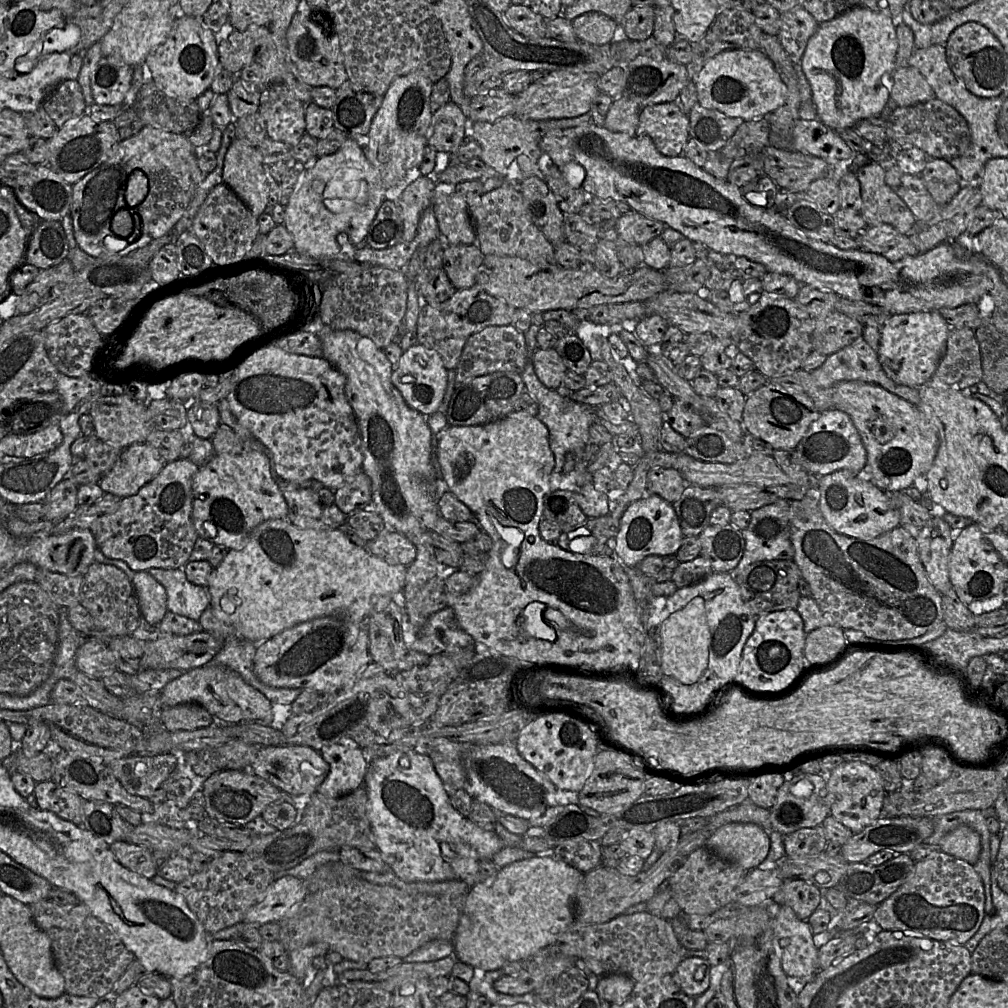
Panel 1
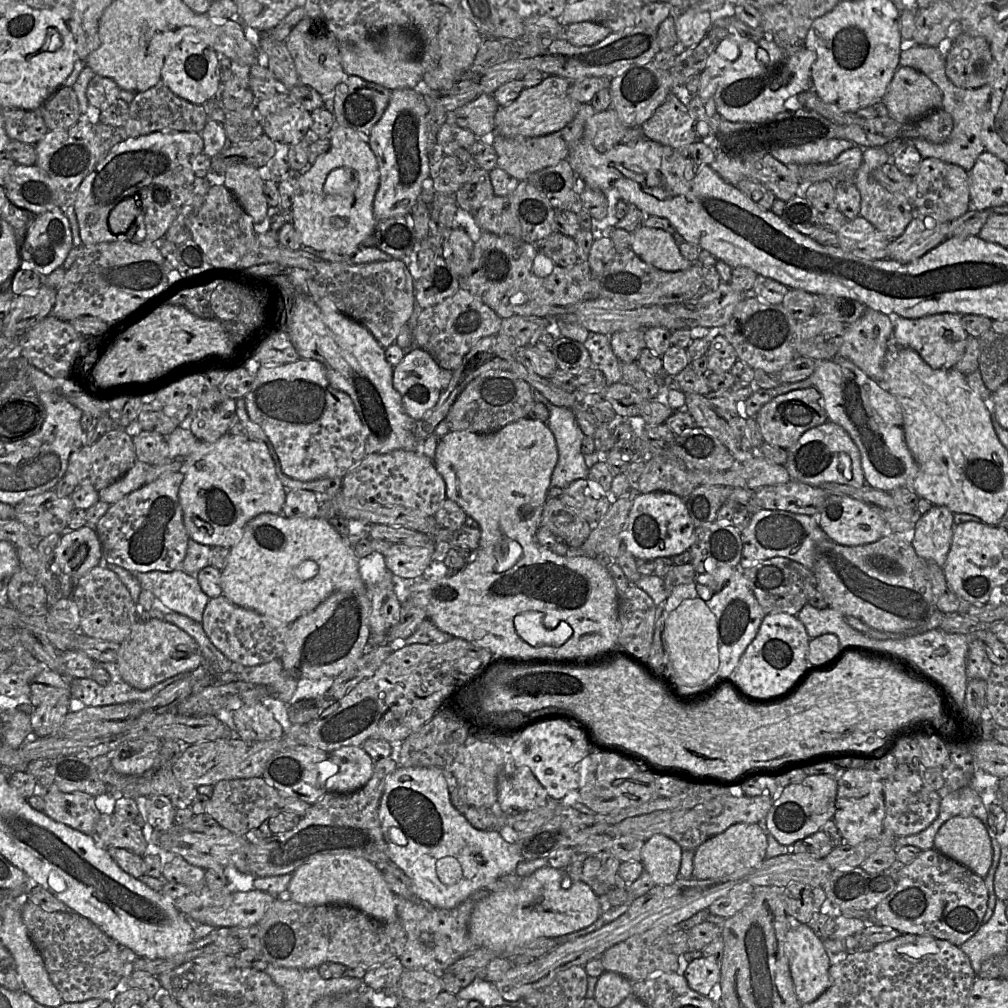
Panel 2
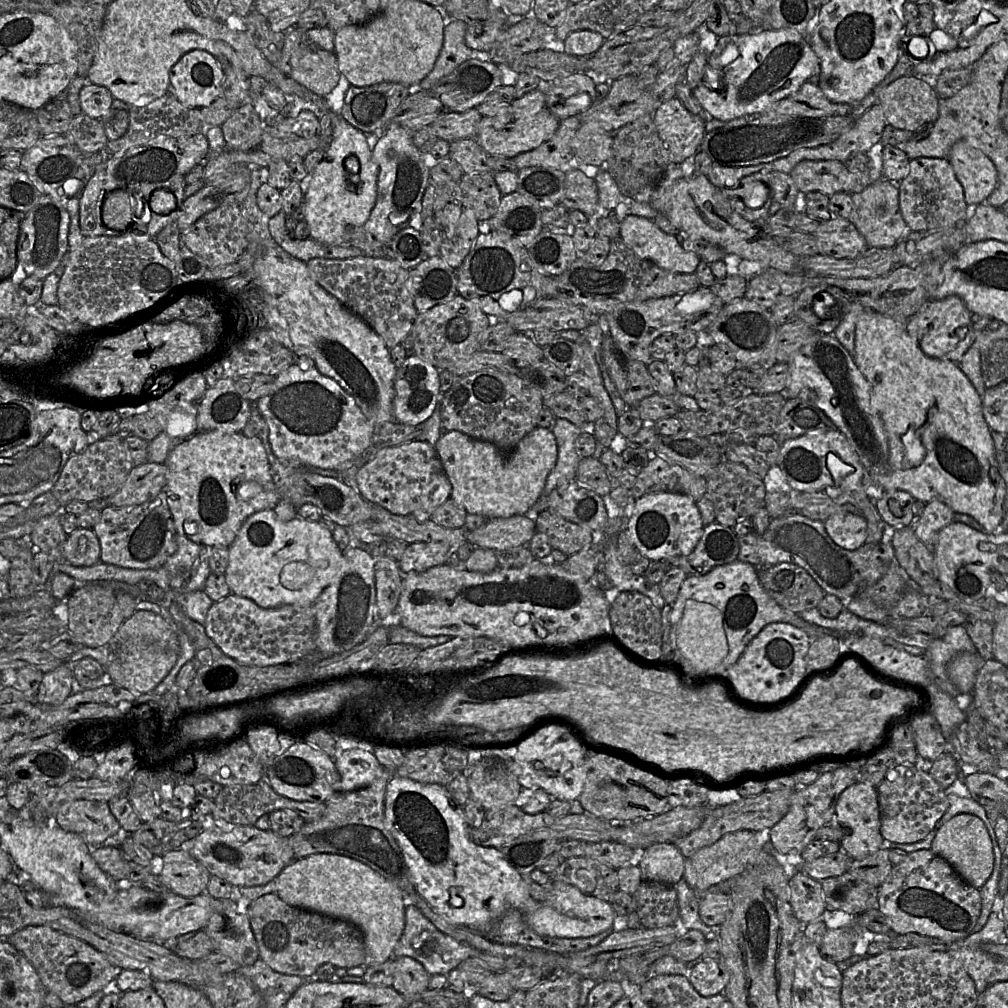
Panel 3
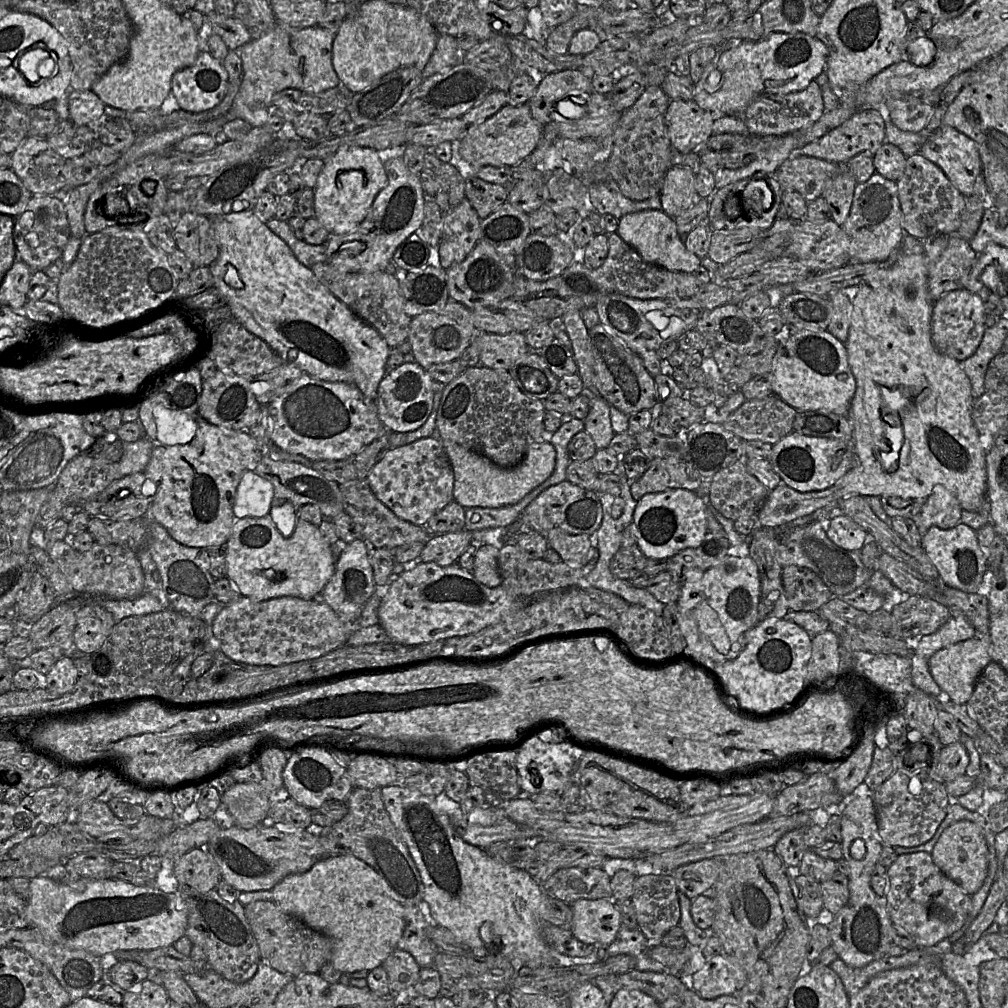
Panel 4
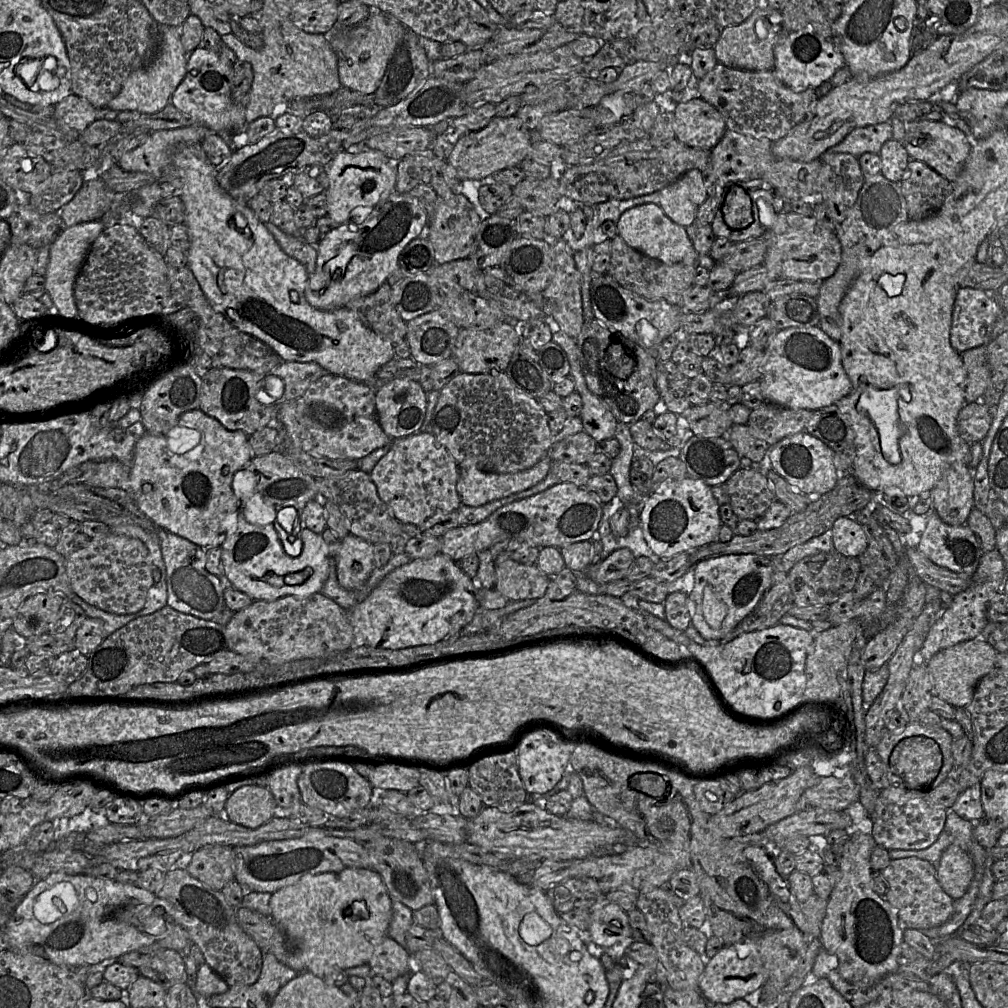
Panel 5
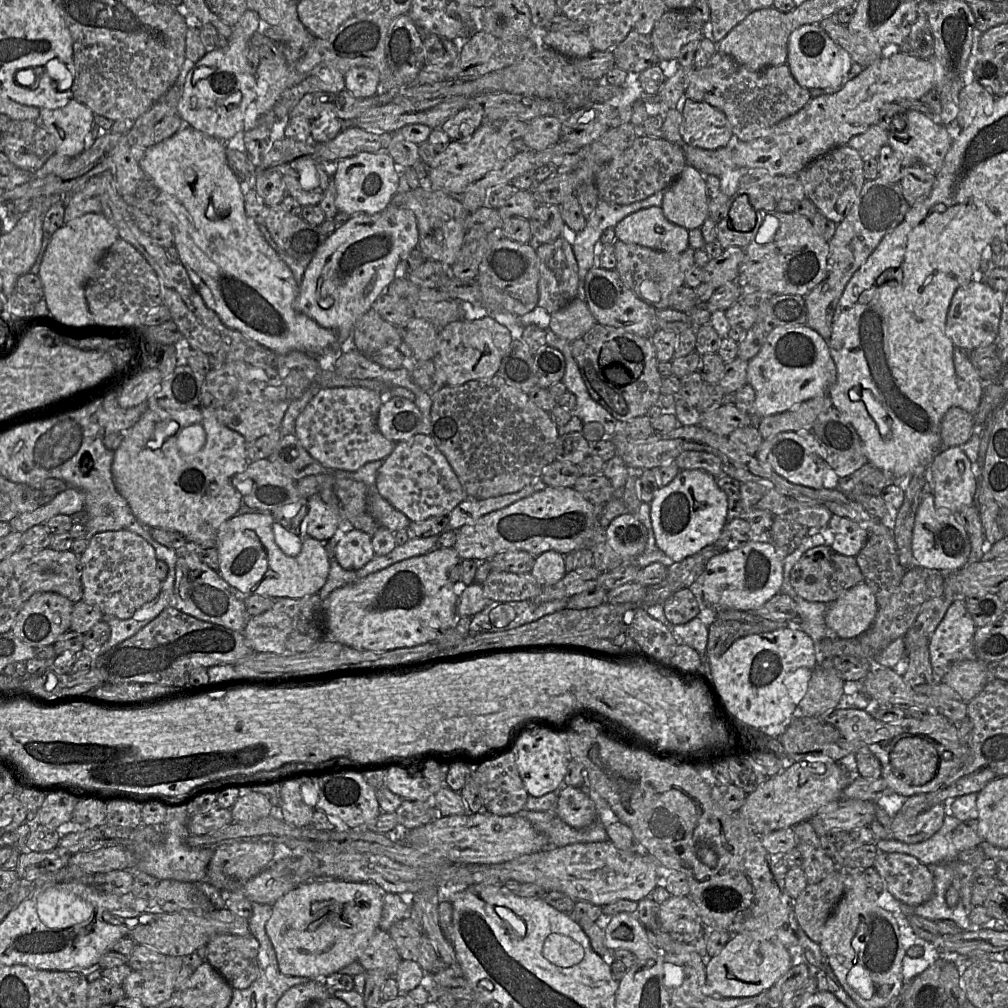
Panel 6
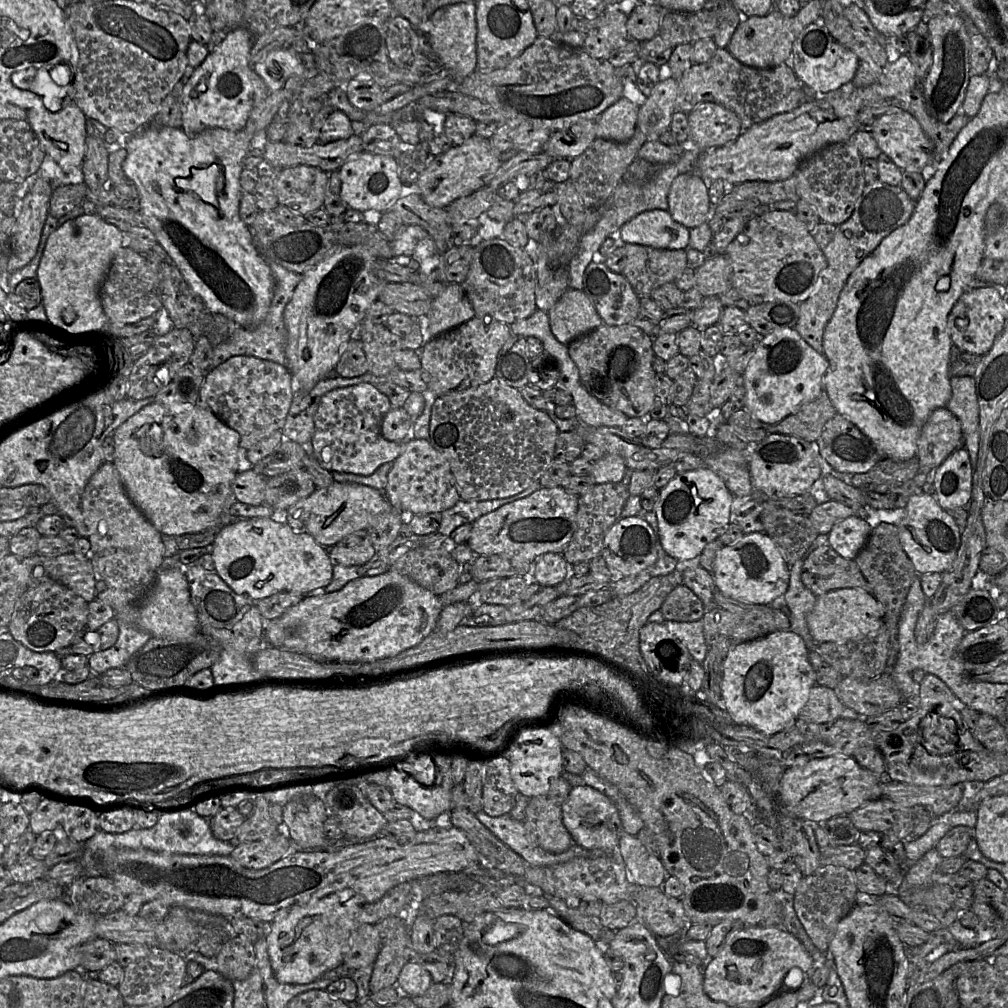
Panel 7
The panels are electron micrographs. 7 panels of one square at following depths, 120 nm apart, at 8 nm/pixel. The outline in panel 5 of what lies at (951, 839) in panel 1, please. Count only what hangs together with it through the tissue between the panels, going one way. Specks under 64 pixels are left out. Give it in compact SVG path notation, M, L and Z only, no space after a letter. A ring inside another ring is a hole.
M951 845L943 852L935 867L943 890L954 900L961 898L974 876L970 856L959 846Z

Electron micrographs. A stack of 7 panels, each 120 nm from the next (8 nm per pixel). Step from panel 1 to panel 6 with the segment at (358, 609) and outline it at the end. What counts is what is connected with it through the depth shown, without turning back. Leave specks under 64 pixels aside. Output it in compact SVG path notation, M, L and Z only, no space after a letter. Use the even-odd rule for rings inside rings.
M248 512L222 523L217 534L220 576L245 595L258 594L279 599L317 594L330 569L331 560L325 543L307 534L299 554L287 555L275 541L274 522L270 512Z

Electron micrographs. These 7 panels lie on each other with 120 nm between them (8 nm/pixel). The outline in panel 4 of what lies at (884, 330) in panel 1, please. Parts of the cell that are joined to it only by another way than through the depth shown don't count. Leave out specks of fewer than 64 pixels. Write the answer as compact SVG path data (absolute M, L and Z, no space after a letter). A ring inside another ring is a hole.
M956 289L934 302L931 314L931 339L935 348L958 361L969 358L977 350L986 326L985 303L982 298L966 289Z

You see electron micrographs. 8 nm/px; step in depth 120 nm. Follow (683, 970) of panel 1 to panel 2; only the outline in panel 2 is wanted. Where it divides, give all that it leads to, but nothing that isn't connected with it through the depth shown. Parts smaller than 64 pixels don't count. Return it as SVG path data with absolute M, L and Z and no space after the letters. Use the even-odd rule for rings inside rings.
M705 957L692 960L684 973L689 987L695 992L711 997L715 984L720 982L720 965Z

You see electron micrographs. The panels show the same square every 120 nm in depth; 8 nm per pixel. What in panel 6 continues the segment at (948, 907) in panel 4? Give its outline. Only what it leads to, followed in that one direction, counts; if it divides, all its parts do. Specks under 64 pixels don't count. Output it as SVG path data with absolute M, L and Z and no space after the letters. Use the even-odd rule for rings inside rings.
M880 851L873 867L882 877L887 891L904 904L920 905L934 893L932 873L913 856Z

